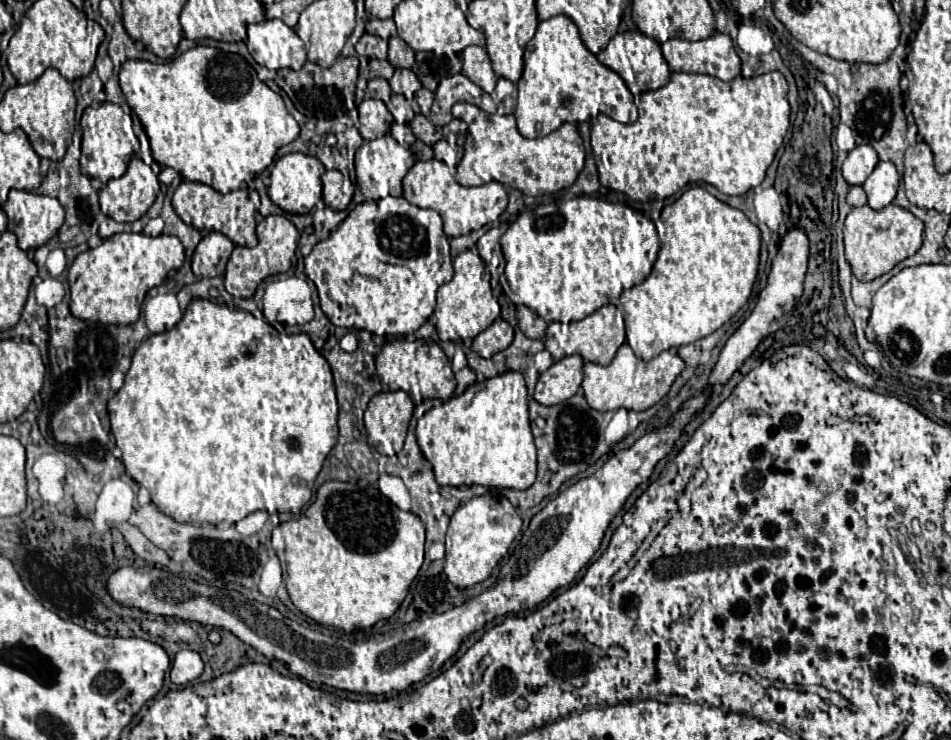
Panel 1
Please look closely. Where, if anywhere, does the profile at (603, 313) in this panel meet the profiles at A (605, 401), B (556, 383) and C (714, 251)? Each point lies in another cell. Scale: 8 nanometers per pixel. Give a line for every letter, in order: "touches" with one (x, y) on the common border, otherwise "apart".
A: touches (610, 362)
B: touches (571, 354)
C: touches (624, 322)

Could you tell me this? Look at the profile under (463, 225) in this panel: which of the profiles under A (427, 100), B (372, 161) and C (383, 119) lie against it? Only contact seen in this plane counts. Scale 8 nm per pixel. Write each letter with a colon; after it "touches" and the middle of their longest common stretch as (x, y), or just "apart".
A: apart
B: touches (404, 176)
C: apart

